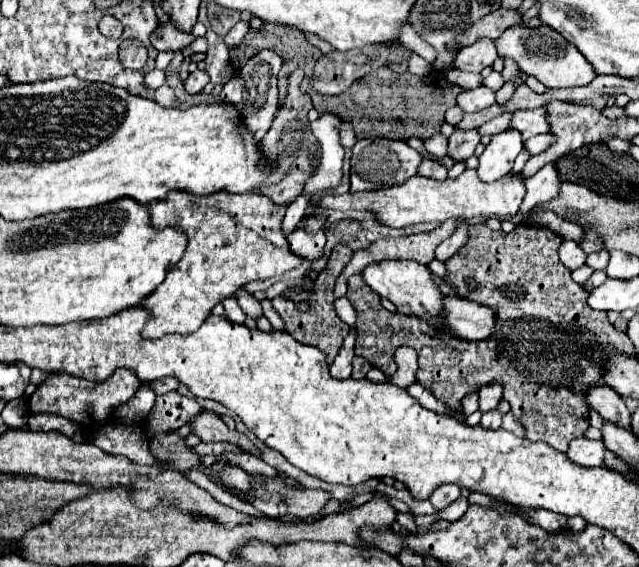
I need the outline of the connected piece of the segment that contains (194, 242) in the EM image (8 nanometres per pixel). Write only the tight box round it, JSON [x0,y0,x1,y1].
[139,191,303,339]

